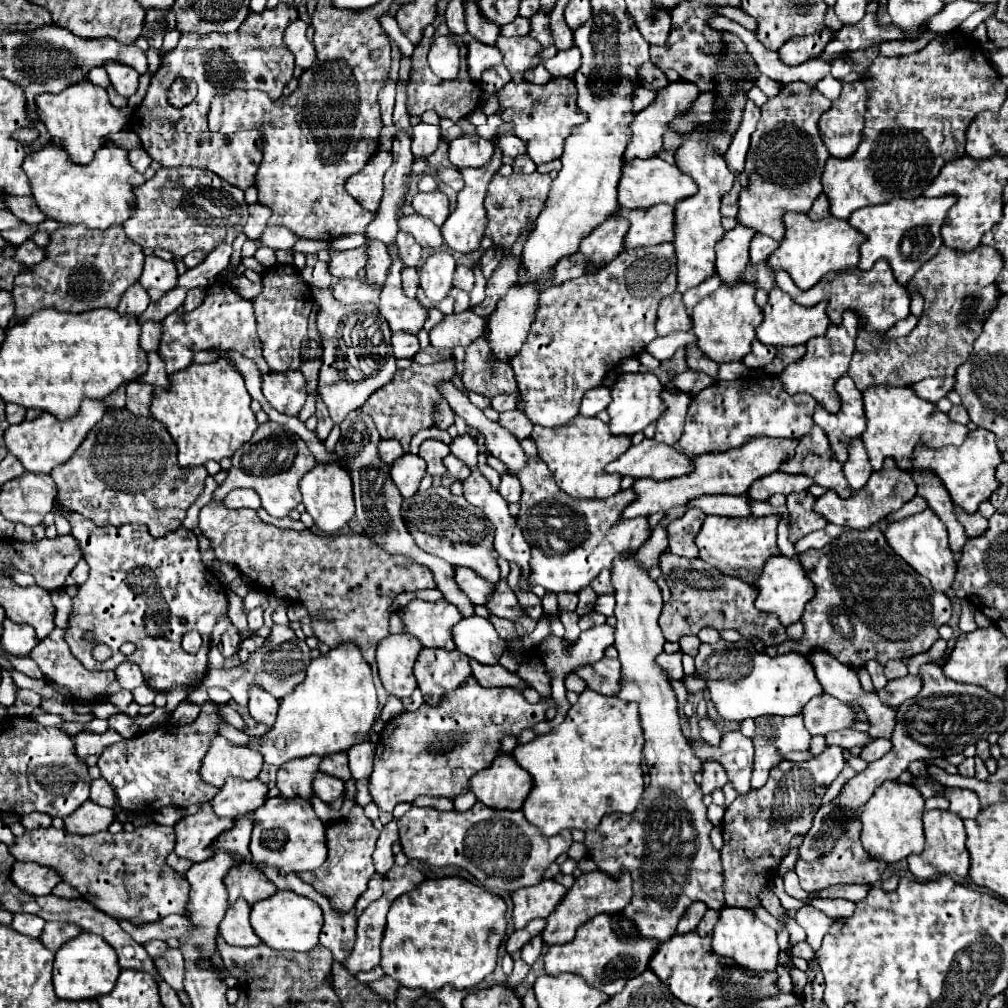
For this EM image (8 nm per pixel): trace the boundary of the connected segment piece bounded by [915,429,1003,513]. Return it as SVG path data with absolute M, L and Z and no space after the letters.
M975 429L969 433L961 447L943 447L943 449L927 449L927 445L915 447L917 467L929 467L937 473L937 477L945 483L955 505L963 507L967 513L975 513L981 501L987 501L989 495L999 487L995 477L997 465L1003 461L1001 451L995 445L995 435L985 429Z

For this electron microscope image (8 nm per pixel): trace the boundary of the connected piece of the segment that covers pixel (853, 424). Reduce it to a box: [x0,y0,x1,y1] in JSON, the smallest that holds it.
[813,375,867,463]

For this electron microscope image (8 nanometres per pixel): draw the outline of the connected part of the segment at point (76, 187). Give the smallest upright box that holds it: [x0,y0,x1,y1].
[23,143,145,229]

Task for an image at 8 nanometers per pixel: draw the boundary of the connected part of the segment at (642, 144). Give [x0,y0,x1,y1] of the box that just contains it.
[625,79,699,161]

